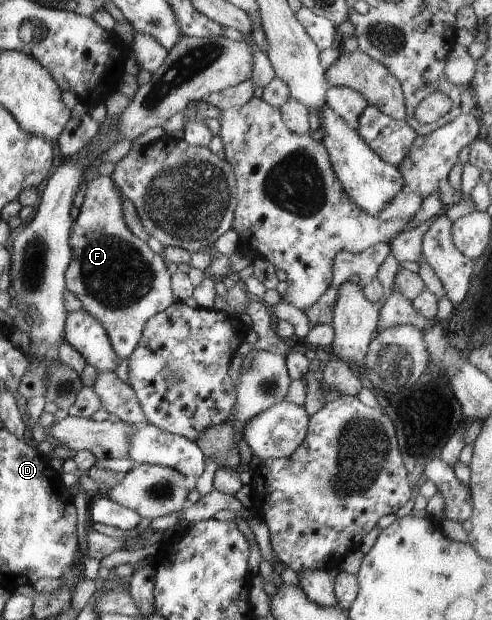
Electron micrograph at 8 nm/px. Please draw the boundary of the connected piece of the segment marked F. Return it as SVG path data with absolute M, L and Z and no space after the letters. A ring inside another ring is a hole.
M99 173L93 176L86 185L79 211L69 235L73 259L65 273L66 288L81 301L83 310L101 323L109 336L113 351L123 361L137 349L147 320L175 302L171 289L172 274L167 270L164 257L152 251L145 241L129 231L123 213L123 196L111 176Z

